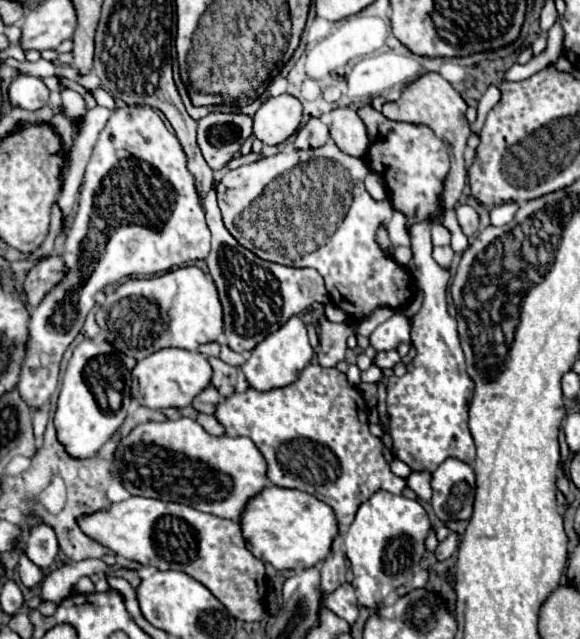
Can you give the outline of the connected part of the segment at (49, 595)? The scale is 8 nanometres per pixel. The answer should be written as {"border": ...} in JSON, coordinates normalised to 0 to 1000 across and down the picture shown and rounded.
{"border":[[[147,875],[136,881],[122,881],[122,884],[109,884],[95,894],[88,894],[78,909],[71,912],[71,941],[91,941],[91,944],[105,944],[112,934],[119,934],[119,922],[136,909],[136,903],[143,900],[181,900],[191,897],[198,890],[229,890],[240,894],[247,884],[222,878],[222,881],[198,881],[198,884],[184,884],[174,875]]]}

